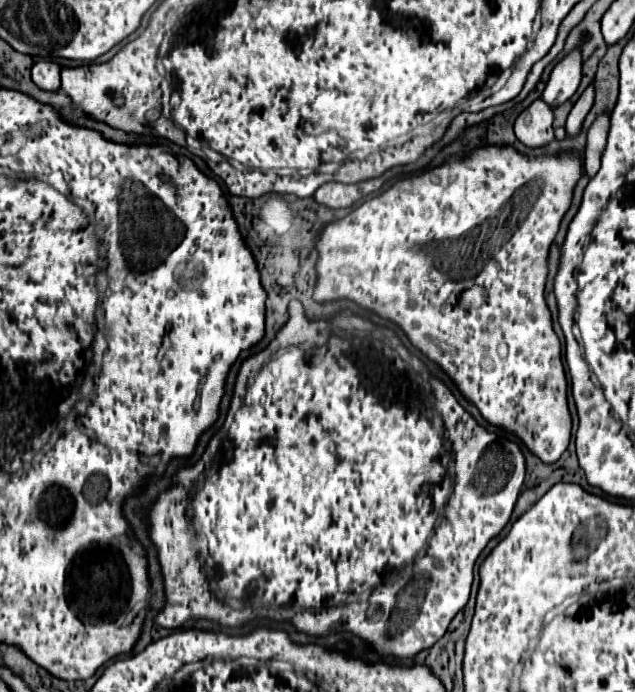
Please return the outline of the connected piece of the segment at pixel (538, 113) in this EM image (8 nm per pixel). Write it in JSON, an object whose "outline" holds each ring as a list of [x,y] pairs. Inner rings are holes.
{"outline":[[[536,99],[528,109],[518,115],[514,123],[514,133],[518,141],[530,149],[548,145],[554,139],[552,109],[542,99]]]}

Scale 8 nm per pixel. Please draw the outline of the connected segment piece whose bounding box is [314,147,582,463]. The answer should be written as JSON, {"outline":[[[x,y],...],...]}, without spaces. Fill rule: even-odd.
{"outline":[[[482,147],[482,149],[476,149],[472,155],[468,155],[468,157],[464,157],[464,159],[448,159],[444,165],[440,165],[440,167],[436,167],[436,169],[430,169],[430,171],[426,171],[426,173],[422,173],[422,175],[414,175],[414,177],[408,177],[408,179],[400,179],[400,181],[394,183],[388,191],[384,191],[382,195],[378,195],[378,197],[374,197],[374,199],[364,201],[360,207],[356,207],[352,213],[348,213],[344,219],[330,223],[330,225],[322,231],[320,241],[318,241],[318,245],[316,245],[316,247],[318,247],[318,265],[316,265],[316,269],[318,269],[318,283],[316,283],[316,289],[314,289],[314,299],[316,299],[316,301],[328,301],[328,299],[352,299],[352,301],[356,301],[358,305],[376,311],[380,317],[386,317],[386,319],[392,319],[394,323],[398,323],[400,329],[408,335],[410,343],[412,343],[414,347],[418,347],[422,353],[426,353],[432,361],[436,361],[436,363],[438,363],[438,365],[440,365],[440,367],[442,367],[442,369],[444,369],[444,371],[454,379],[454,383],[456,383],[458,389],[464,393],[464,397],[470,399],[470,401],[480,409],[480,413],[482,413],[482,415],[484,415],[492,425],[498,425],[498,427],[502,427],[502,429],[508,429],[508,431],[516,433],[516,435],[526,443],[526,447],[528,447],[532,453],[536,453],[544,463],[554,463],[554,461],[560,459],[560,455],[566,451],[566,447],[568,447],[568,443],[570,443],[572,417],[570,417],[568,401],[566,401],[566,375],[564,375],[564,367],[562,367],[562,359],[560,359],[560,341],[558,341],[558,337],[556,337],[556,333],[554,333],[554,329],[552,329],[552,317],[550,317],[550,311],[548,311],[546,301],[544,301],[544,285],[546,285],[546,275],[548,275],[546,259],[548,259],[550,243],[554,241],[554,237],[556,237],[556,233],[558,233],[560,221],[562,221],[564,213],[566,213],[568,207],[570,207],[570,201],[572,201],[572,189],[574,189],[576,181],[580,179],[580,173],[582,173],[582,169],[580,169],[580,165],[576,163],[576,157],[558,155],[558,157],[538,157],[538,159],[530,159],[530,157],[520,155],[520,153],[514,151],[512,147]],[[470,287],[484,287],[486,293],[484,293],[484,295],[466,295],[466,297],[462,297],[462,293],[464,293],[466,289],[470,289]],[[442,345],[452,345],[452,347],[456,349],[456,353],[454,353],[454,355],[446,353],[446,351],[442,349]]]}

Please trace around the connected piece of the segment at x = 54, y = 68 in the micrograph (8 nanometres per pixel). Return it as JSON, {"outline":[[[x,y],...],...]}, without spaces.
{"outline":[[[52,61],[34,63],[32,81],[44,91],[56,91],[60,87],[60,65]]]}

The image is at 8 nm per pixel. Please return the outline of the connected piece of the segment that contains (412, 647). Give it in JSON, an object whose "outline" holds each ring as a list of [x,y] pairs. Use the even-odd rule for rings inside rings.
{"outline":[[[292,299],[288,303],[288,323],[276,333],[268,349],[250,355],[242,363],[230,404],[234,407],[232,409],[234,421],[232,425],[230,425],[231,422],[224,422],[211,438],[202,455],[204,464],[200,465],[200,460],[198,460],[195,465],[188,464],[180,467],[176,475],[172,477],[172,485],[158,495],[158,499],[150,505],[148,511],[136,509],[138,519],[148,523],[148,535],[158,549],[158,561],[160,561],[160,571],[164,579],[166,603],[154,617],[156,625],[166,627],[166,629],[178,629],[188,621],[208,619],[226,627],[244,627],[256,617],[258,619],[268,617],[274,621],[290,621],[300,633],[306,633],[312,637],[328,637],[332,633],[348,631],[348,633],[358,635],[380,657],[412,659],[420,651],[430,649],[446,633],[454,615],[468,603],[474,563],[478,555],[484,551],[484,547],[488,545],[488,541],[504,529],[504,525],[508,523],[514,511],[516,499],[520,495],[520,489],[526,477],[526,459],[522,455],[522,449],[518,443],[506,437],[498,437],[496,433],[490,433],[488,429],[478,425],[476,419],[456,401],[456,397],[450,393],[446,383],[438,377],[430,377],[430,373],[422,367],[420,359],[408,353],[408,349],[402,345],[402,341],[392,329],[380,327],[372,323],[370,319],[360,321],[360,317],[356,315],[346,317],[344,313],[352,313],[352,311],[348,309],[340,311],[330,321],[328,319],[314,321],[314,319],[308,319],[302,303],[298,299]],[[330,327],[346,327],[346,337],[328,335],[330,339],[324,339],[322,335],[326,331],[330,333]],[[444,438],[452,445],[452,461],[456,467],[454,483],[450,479],[444,479],[446,469],[440,463],[438,447]]]}

